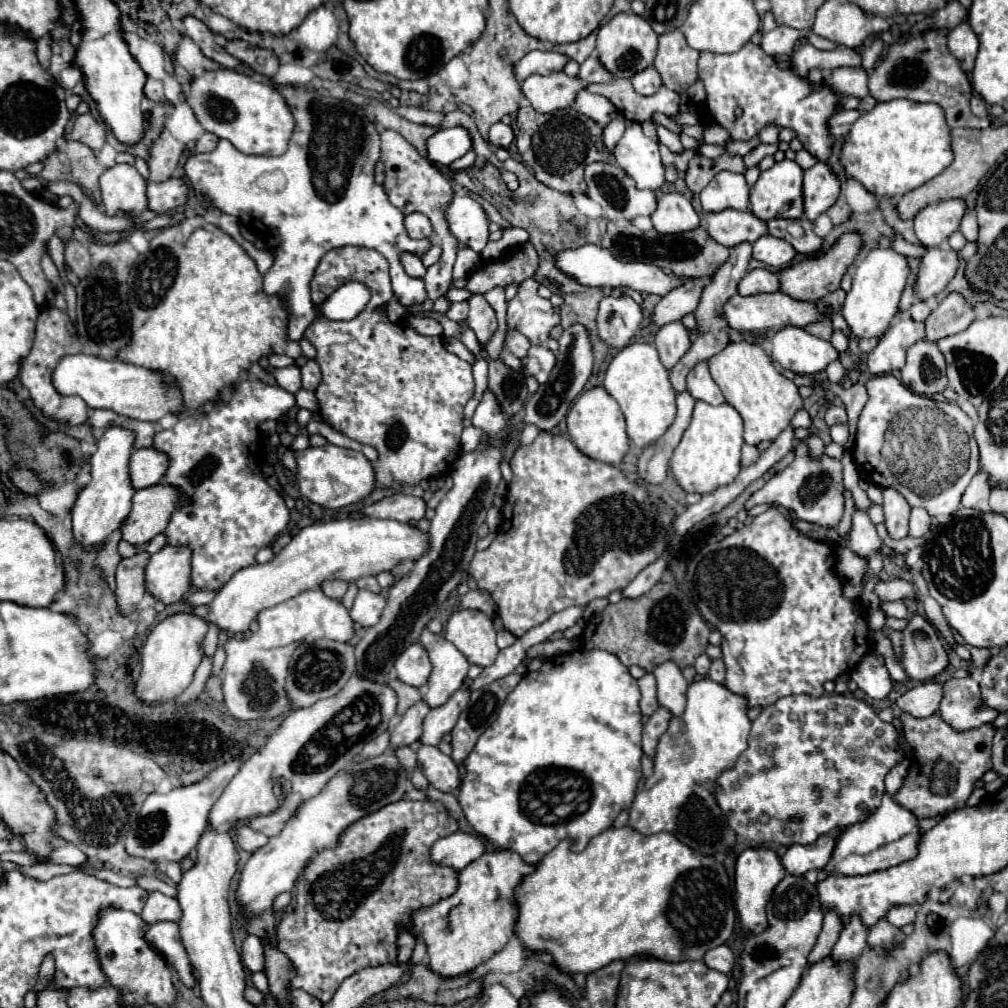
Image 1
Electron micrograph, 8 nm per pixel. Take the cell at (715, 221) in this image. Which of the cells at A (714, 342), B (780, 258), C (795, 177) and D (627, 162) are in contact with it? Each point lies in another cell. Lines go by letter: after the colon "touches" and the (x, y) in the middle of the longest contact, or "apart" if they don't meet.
A: touches (741, 242)
B: touches (759, 236)
C: touches (758, 217)
D: apart

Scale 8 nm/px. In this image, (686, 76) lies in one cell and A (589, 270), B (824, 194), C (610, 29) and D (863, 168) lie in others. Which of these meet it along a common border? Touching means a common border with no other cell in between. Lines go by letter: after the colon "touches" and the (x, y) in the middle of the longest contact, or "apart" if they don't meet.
A: apart
B: apart
C: touches (656, 51)
D: apart

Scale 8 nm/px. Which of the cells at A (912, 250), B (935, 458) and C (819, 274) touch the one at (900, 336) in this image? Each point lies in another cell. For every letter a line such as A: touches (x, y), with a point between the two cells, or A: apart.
A: apart
B: touches (885, 374)
C: apart

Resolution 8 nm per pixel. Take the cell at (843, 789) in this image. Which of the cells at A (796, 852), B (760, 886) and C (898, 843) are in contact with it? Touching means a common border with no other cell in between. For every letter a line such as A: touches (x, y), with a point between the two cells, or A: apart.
A: touches (816, 839)
B: touches (761, 845)
C: touches (867, 812)

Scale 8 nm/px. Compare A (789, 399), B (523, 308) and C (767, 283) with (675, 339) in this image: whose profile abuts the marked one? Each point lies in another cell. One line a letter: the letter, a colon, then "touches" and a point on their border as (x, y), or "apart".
A: apart
B: apart
C: apart

